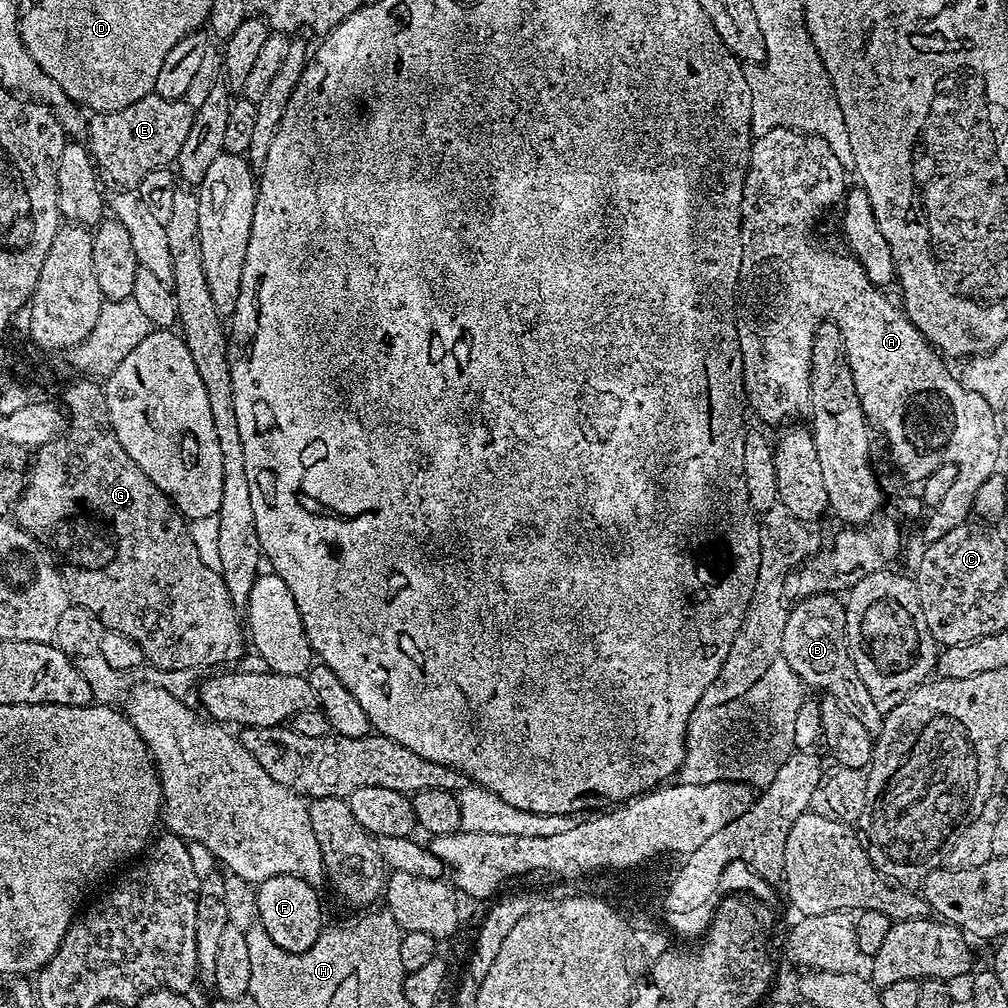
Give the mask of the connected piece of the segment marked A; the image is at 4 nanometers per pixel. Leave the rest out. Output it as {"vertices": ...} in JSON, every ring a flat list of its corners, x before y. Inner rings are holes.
{"vertices":[[775,128,770,130,770,134,762,134,752,141,752,149,748,153,748,168,744,172,744,185,742,186,742,200,740,201,740,247,742,248,742,260,740,262,740,273,736,283,736,333,738,334,738,346,742,354,742,396,752,407,752,412,760,420,765,420,768,424,780,424,792,422,800,411,809,407,812,391,810,390,810,378,812,377,812,343,816,337,816,332,821,324,827,322,838,326,840,336,844,340,844,353,848,359,850,370,854,374,854,390,858,390,860,405,864,411,864,417,868,419,869,425,876,428,884,435,884,440,888,443,888,452,892,455,892,464,904,476,917,476,923,478,929,476,934,470,938,470,936,464,946,466,944,460,964,460,964,468,968,464,976,464,980,460,980,480,986,482,997,471,998,461,1001,459,996,455,996,435,1002,432,1001,425,996,424,997,409,976,393,971,393,962,386,959,375,947,368,945,357,937,349,928,343,927,338,917,330,910,322,910,318,904,312,903,307,891,304,883,296,881,289,866,274,863,266,856,260,855,256,845,254,843,251,831,252,828,248,820,245,820,240,816,237,816,232,812,227,823,218,824,212,828,212,832,207,839,205,843,201,849,187,849,181,844,181,846,166,838,162,834,155,834,150,820,136,810,136,807,132,796,132,792,128],[764,239,772,240,772,244,764,244]]}

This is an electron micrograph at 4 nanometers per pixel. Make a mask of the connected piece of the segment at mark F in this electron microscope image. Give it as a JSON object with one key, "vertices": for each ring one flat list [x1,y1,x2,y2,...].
{"vertices":[[293,876,266,878,258,885,256,888,258,923,265,928,266,934,275,946,281,947,284,951,299,954,310,950,310,946,318,942,325,924,316,892,317,889,313,885]]}

